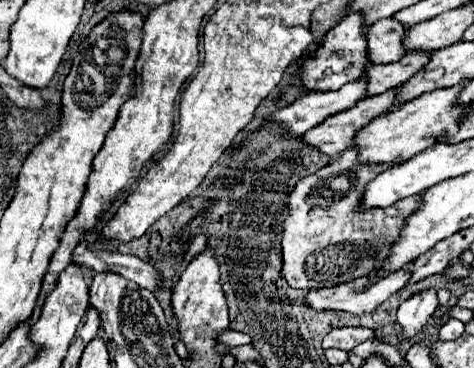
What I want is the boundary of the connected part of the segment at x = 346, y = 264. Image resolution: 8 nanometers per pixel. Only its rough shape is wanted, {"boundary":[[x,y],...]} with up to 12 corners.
{"boundary":[[348,149],[290,193],[282,277],[334,287],[382,267],[414,195],[364,211],[386,167]]}

